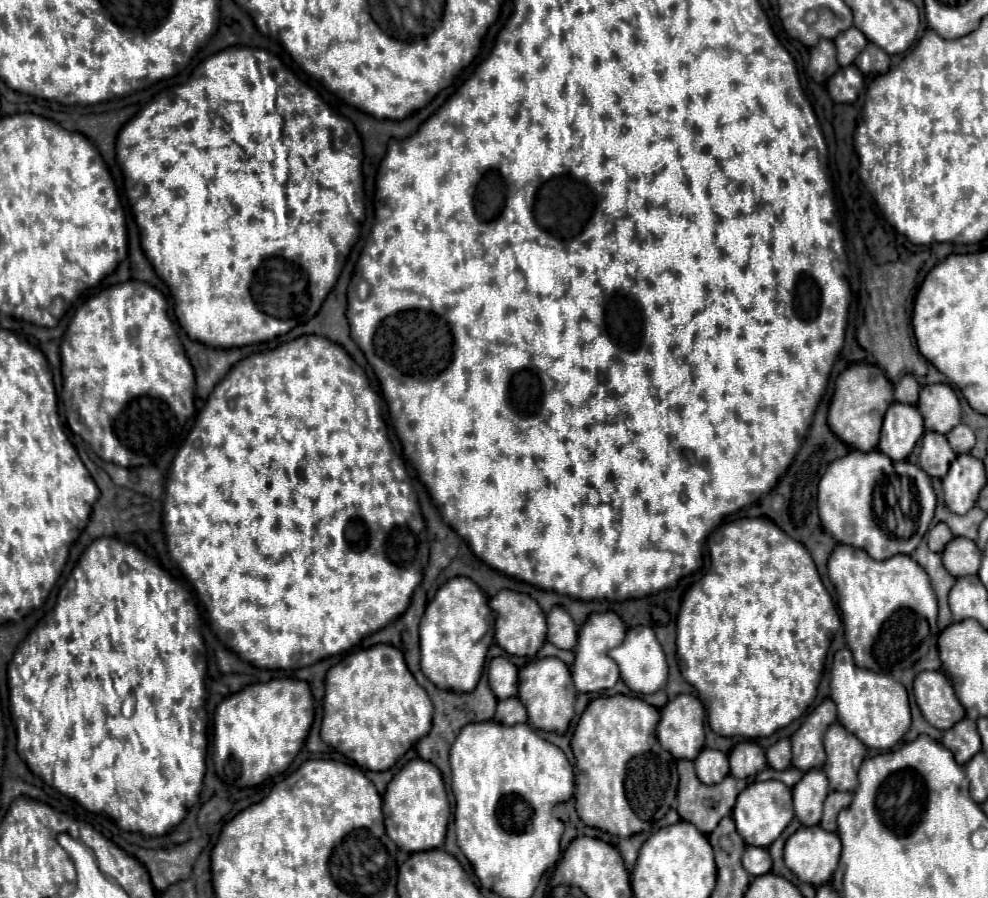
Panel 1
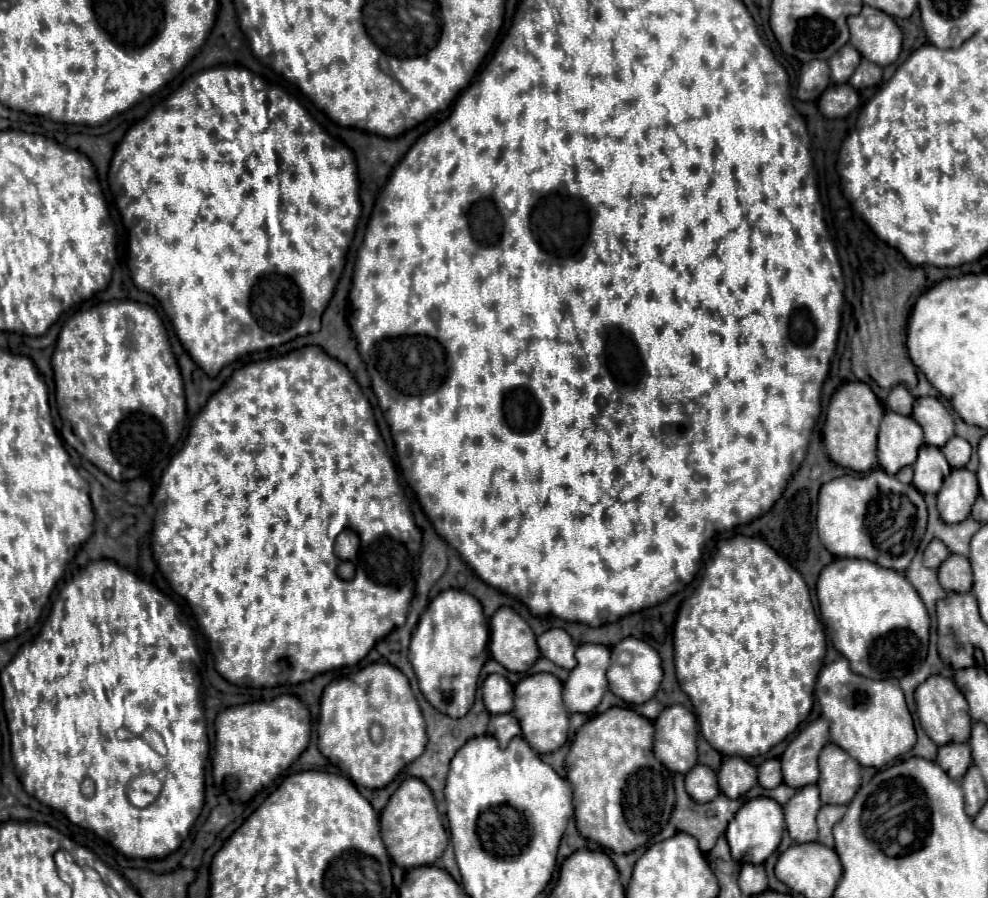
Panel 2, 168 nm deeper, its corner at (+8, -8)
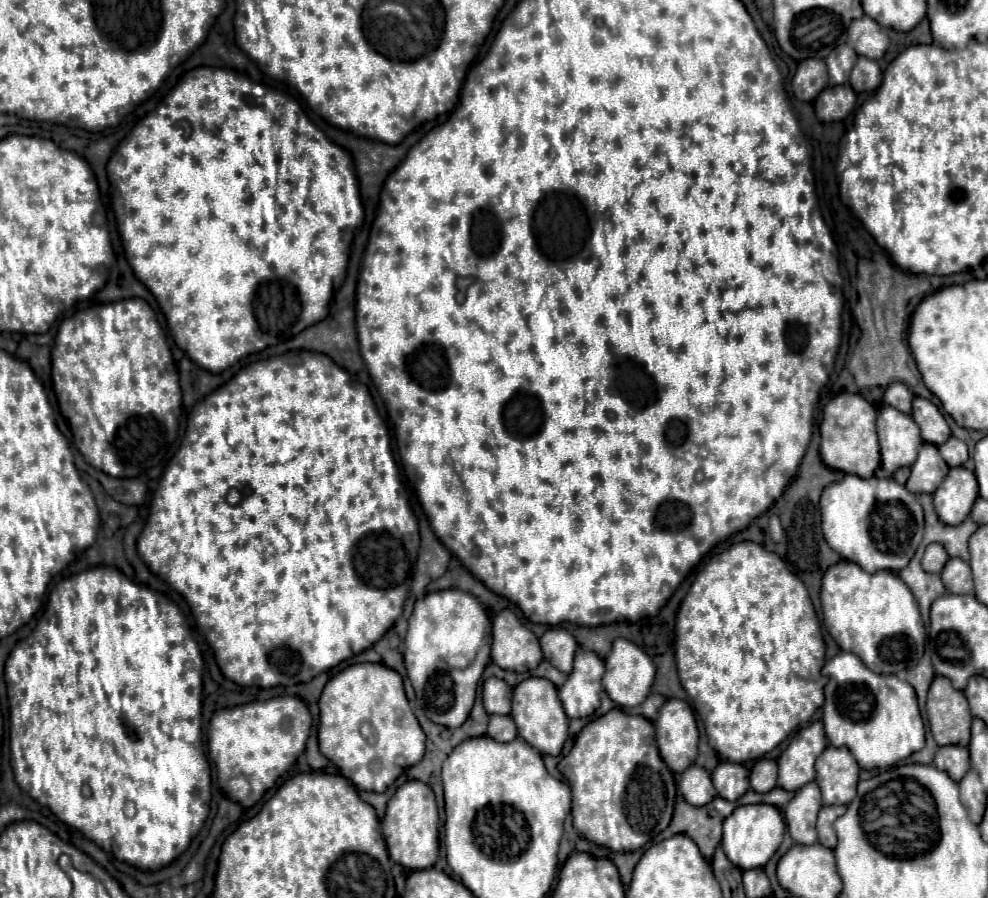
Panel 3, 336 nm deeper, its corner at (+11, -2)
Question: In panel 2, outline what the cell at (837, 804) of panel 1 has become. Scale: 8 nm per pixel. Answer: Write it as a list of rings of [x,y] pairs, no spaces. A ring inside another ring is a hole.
[[[823,805],[819,815],[817,815],[817,827],[819,827],[819,843],[821,845],[827,845],[827,847],[833,847],[833,825],[837,821],[843,819],[847,807],[845,805]]]

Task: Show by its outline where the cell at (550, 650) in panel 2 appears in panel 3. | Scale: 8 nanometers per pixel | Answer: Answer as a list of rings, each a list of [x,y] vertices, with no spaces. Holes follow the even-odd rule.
[[[548,629],[540,637],[540,645],[546,661],[550,661],[556,669],[564,673],[572,671],[572,661],[574,661],[578,643],[566,629]]]

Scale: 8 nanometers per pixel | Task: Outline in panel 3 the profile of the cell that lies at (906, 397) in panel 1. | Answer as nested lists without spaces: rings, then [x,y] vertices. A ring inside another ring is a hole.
[[[890,383],[884,393],[884,403],[890,407],[896,407],[898,411],[904,411],[904,413],[910,413],[912,399],[914,399],[914,395],[904,383]]]

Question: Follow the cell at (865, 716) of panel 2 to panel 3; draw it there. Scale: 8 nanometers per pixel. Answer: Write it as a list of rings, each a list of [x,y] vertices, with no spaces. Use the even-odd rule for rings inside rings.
[[[840,651],[822,667],[822,675],[828,679],[824,687],[824,707],[822,707],[822,723],[826,729],[826,737],[834,747],[848,747],[862,769],[874,767],[890,767],[914,751],[924,747],[924,723],[918,709],[916,693],[910,683],[900,681],[896,675],[878,675],[864,667],[860,659],[848,651]]]

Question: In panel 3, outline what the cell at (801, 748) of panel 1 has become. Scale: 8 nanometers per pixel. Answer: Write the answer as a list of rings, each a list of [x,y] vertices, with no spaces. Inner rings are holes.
[[[814,721],[802,727],[786,751],[778,757],[778,787],[786,791],[796,791],[804,783],[814,781],[814,761],[826,747],[826,735],[822,721]]]

